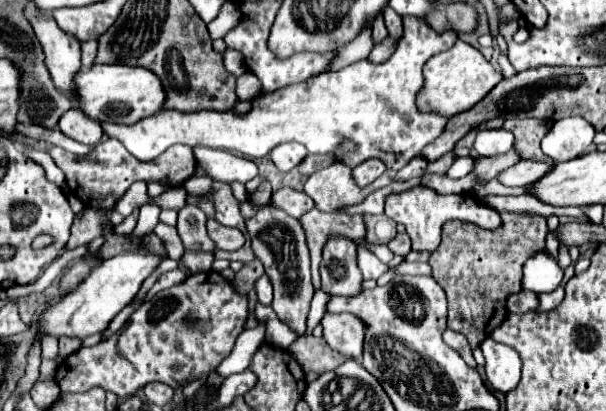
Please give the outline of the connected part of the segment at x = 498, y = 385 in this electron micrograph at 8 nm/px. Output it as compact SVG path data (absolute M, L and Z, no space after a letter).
M491 336L481 342L481 350L485 356L485 372L493 390L503 394L513 390L521 374L519 354L511 346L491 340Z

